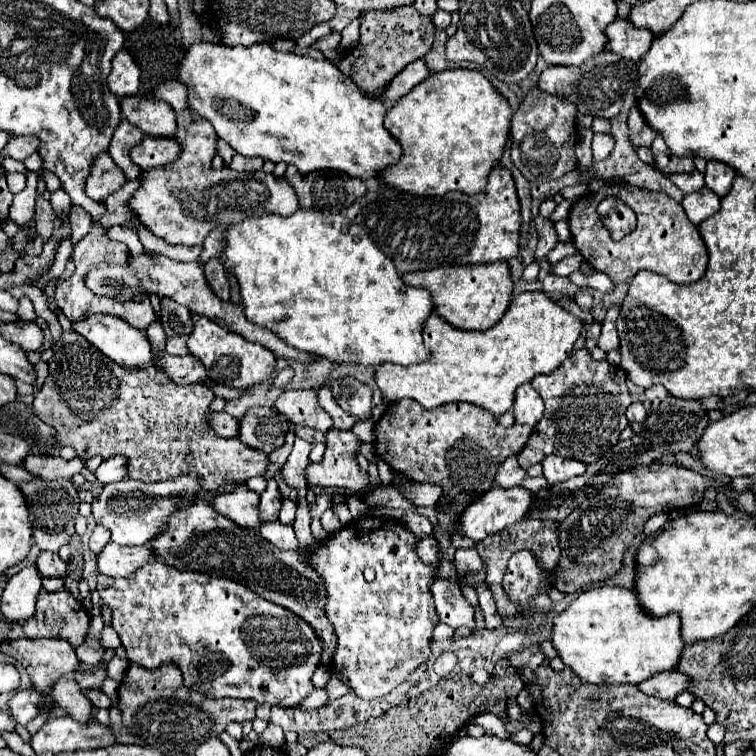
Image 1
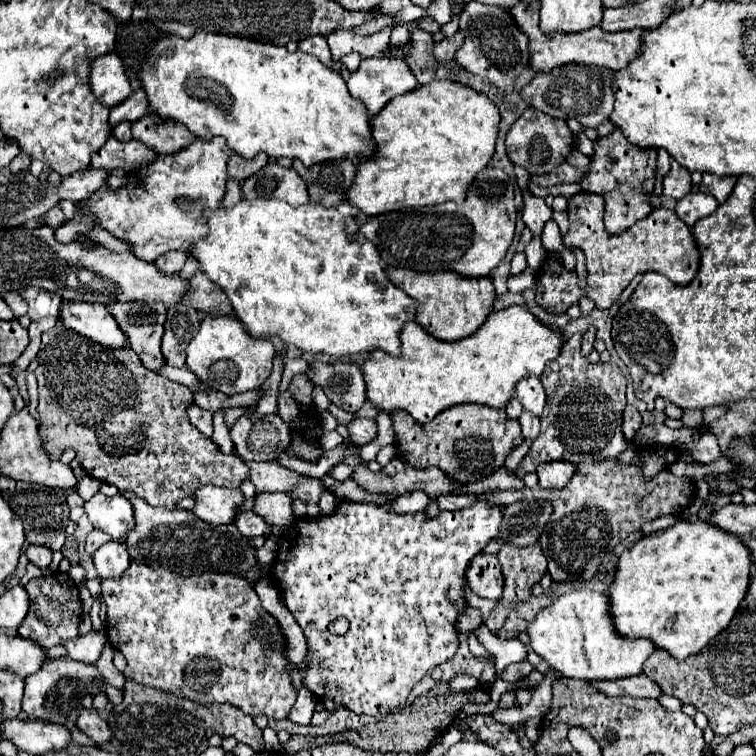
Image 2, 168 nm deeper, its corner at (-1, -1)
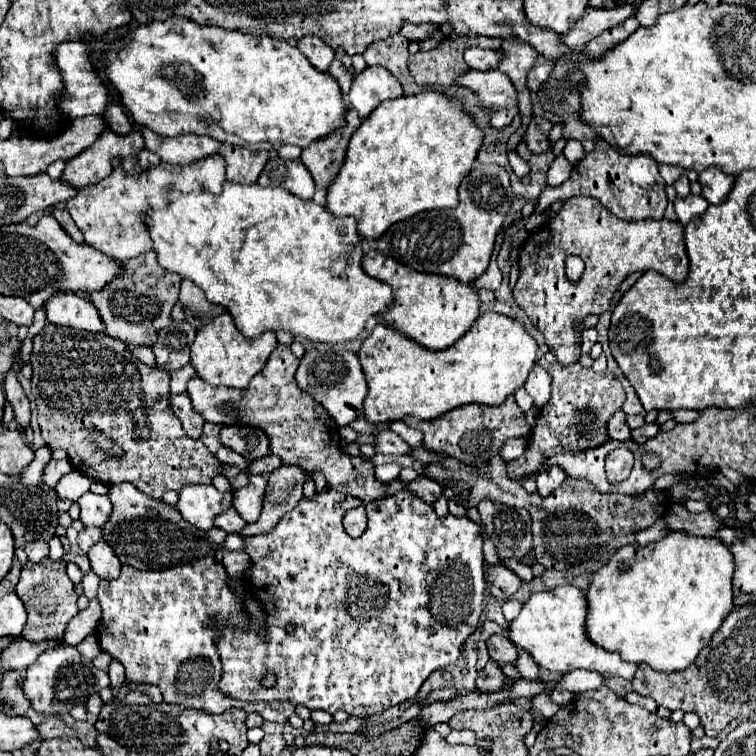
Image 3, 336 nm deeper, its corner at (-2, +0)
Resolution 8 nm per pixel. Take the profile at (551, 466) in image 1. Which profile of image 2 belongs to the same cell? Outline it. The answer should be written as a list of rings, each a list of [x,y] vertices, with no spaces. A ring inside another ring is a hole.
[[[543,463],[537,467],[539,485],[545,489],[561,489],[573,477],[575,465],[573,463]]]

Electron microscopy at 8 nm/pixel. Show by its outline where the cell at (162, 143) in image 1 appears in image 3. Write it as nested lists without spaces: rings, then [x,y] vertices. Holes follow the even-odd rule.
[[[106,130],[94,146],[88,146],[82,154],[74,156],[66,162],[62,180],[72,184],[74,188],[84,188],[104,180],[114,168],[114,158],[136,156],[132,150],[142,150],[144,138],[138,130],[132,130],[128,136],[118,136],[112,130]]]

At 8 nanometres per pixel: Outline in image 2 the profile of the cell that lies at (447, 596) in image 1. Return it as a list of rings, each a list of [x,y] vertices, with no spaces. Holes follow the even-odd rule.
[[[483,625],[477,629],[477,639],[487,649],[487,653],[495,657],[497,673],[501,673],[501,669],[505,669],[511,663],[521,663],[527,659],[527,647],[519,639],[501,639],[489,633]]]

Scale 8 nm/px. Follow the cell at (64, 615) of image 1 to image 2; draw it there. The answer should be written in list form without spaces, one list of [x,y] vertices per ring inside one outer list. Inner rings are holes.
[[[55,571],[55,575],[31,579],[25,585],[25,591],[29,593],[31,605],[29,605],[27,617],[23,619],[23,623],[19,627],[21,637],[31,639],[41,647],[55,647],[67,639],[77,637],[77,625],[79,625],[83,609],[81,609],[81,601],[79,601],[79,589],[67,573]]]

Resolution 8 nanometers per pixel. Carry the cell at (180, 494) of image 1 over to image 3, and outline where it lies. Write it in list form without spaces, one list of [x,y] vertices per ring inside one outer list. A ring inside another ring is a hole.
[[[86,492],[82,494],[82,498],[78,498],[78,504],[80,504],[80,520],[86,526],[102,528],[106,524],[106,518],[110,518],[112,514],[112,502],[106,494],[98,496],[94,492]]]

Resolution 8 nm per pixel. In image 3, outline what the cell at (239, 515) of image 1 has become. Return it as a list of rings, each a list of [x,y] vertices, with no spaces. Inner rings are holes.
[[[190,484],[180,490],[176,510],[200,530],[210,530],[214,518],[232,506],[232,494],[218,492],[212,484]]]

